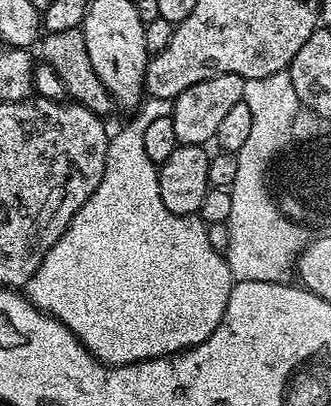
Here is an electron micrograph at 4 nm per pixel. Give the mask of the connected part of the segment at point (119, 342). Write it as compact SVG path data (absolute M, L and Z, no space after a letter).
M144 109L140 110L141 117L127 122L118 133L114 132L110 136L105 156L105 170L99 187L95 187L91 199L87 199L87 203L83 203L83 207L79 207L79 211L71 219L67 231L57 240L55 247L51 247L51 251L47 251L43 263L39 263L39 271L35 271L35 275L27 286L27 296L36 309L59 319L76 335L78 341L85 344L85 348L89 350L92 357L110 367L130 365L156 357L170 357L173 353L182 353L184 349L190 349L203 343L203 339L207 339L207 335L211 335L211 331L215 331L215 327L219 327L219 323L227 311L227 299L231 299L231 291L235 284L226 254L215 251L215 247L211 247L211 242L207 239L209 226L201 220L200 216L184 217L167 211L167 207L163 203L163 195L159 195L159 175L157 174L159 167L155 163L151 163L151 159L147 159L147 150L143 144L143 131L147 131L147 123L151 123L151 119L155 119L159 113L157 109Z

